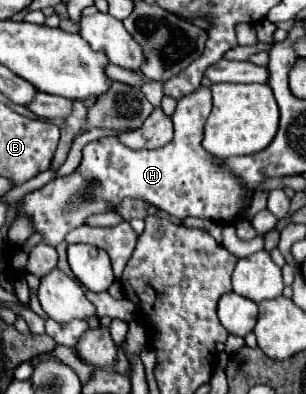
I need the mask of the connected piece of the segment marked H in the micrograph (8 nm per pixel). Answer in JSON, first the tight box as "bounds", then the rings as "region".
{"bounds":[18,87,246,247],"region":[[[200,87],[186,99],[178,101],[174,123],[174,139],[152,151],[130,151],[118,143],[118,137],[104,137],[92,141],[82,151],[80,167],[62,179],[54,179],[42,189],[28,193],[18,205],[20,213],[30,215],[36,231],[52,247],[78,225],[84,225],[92,213],[112,211],[124,197],[146,199],[154,207],[170,213],[172,217],[200,217],[220,225],[236,223],[246,201],[246,185],[240,177],[230,173],[222,159],[214,157],[202,147],[204,123],[212,111],[212,97],[208,87]]]}

